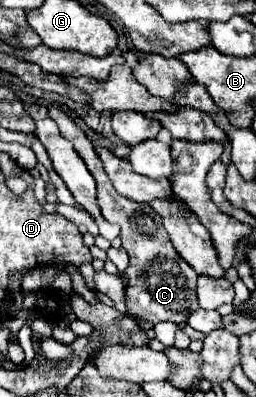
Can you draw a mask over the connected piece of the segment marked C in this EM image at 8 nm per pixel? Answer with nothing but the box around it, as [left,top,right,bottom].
[49,107,199,325]

